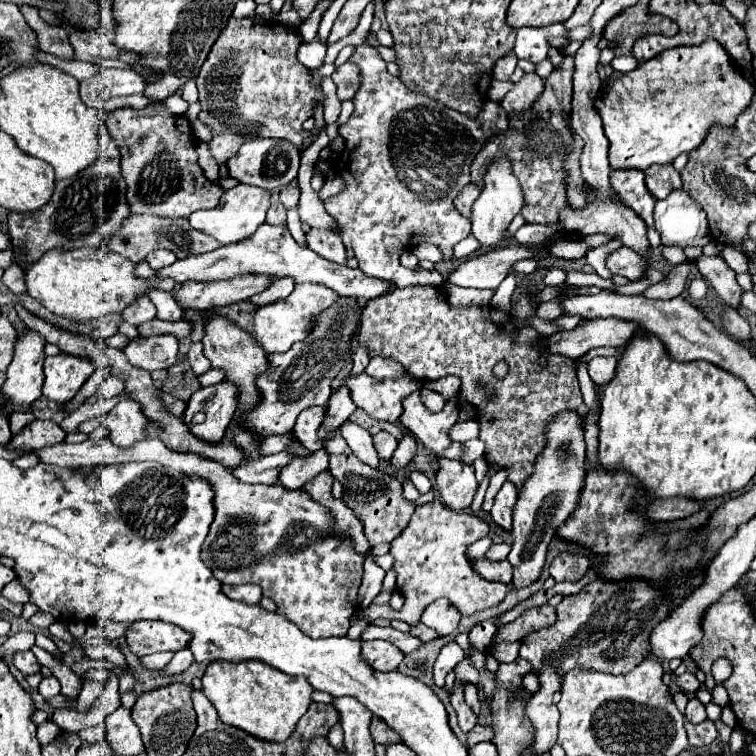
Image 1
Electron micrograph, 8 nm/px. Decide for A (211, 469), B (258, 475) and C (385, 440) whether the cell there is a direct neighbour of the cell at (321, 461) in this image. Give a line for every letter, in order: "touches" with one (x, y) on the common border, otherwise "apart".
A: touches (288, 487)
B: touches (283, 467)
C: apart

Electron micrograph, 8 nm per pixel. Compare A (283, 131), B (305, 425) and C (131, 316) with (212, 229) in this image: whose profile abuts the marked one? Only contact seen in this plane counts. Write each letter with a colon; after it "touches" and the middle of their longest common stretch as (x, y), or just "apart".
A: apart
B: apart
C: apart

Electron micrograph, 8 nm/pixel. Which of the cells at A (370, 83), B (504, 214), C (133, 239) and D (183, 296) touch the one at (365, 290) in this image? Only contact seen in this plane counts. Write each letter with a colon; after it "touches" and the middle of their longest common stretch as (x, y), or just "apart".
A: touches (378, 277)
B: apart
C: touches (198, 254)
D: touches (229, 278)

